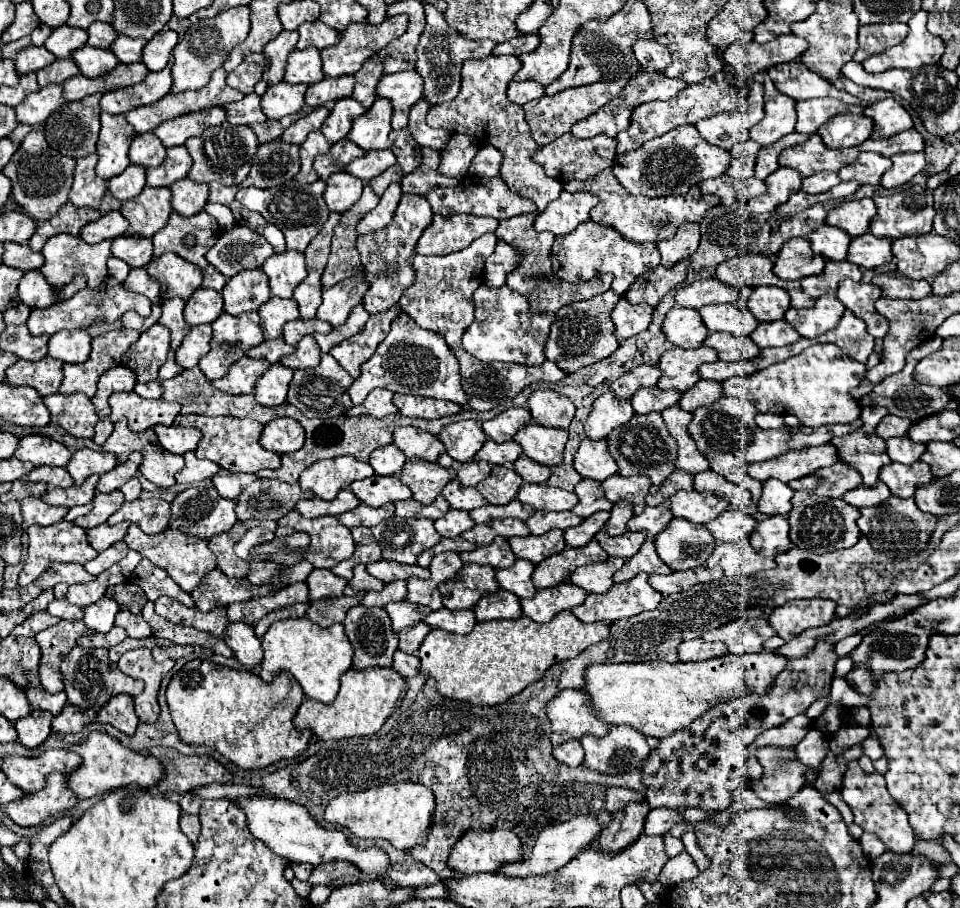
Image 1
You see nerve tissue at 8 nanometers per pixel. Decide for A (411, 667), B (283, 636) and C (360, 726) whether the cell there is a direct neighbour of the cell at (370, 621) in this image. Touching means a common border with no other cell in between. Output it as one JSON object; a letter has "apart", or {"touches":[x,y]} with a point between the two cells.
{"A":{"touches":[392,657]},"B":{"touches":[350,643]},"C":{"touches":[371,667]}}

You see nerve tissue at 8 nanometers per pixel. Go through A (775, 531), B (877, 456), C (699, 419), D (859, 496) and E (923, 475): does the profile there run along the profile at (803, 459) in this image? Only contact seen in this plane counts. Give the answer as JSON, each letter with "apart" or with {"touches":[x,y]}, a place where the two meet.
{"A":"apart","B":{"touches":[835,449]},"C":{"touches":[777,459]},"D":"apart","E":"apart"}

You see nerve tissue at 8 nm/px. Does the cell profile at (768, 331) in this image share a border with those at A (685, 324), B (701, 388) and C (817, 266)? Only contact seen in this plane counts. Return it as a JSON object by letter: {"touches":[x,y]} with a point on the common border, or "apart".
{"A":"apart","B":"apart","C":"apart"}

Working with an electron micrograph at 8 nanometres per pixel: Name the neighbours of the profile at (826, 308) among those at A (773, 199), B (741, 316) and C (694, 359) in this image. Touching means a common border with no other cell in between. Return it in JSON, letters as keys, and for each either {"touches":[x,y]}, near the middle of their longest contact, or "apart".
{"A":"apart","B":"apart","C":"apart"}

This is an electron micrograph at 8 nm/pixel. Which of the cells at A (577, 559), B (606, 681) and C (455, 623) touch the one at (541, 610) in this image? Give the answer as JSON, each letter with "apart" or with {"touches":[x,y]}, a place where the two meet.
{"A":{"touches":[553,586]},"B":"apart","C":"apart"}

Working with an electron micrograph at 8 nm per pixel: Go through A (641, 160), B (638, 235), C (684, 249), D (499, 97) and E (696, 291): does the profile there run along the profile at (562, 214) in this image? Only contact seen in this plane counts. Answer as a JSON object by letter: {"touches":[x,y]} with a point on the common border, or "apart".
{"A":"apart","B":{"touches":[586,192]},"C":"apart","D":{"touches":[550,201]},"E":"apart"}

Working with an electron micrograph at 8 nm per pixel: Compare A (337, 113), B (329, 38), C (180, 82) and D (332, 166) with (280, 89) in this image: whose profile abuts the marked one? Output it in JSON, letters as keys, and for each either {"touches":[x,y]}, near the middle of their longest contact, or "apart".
{"A":"apart","B":"apart","C":"apart","D":"apart"}

